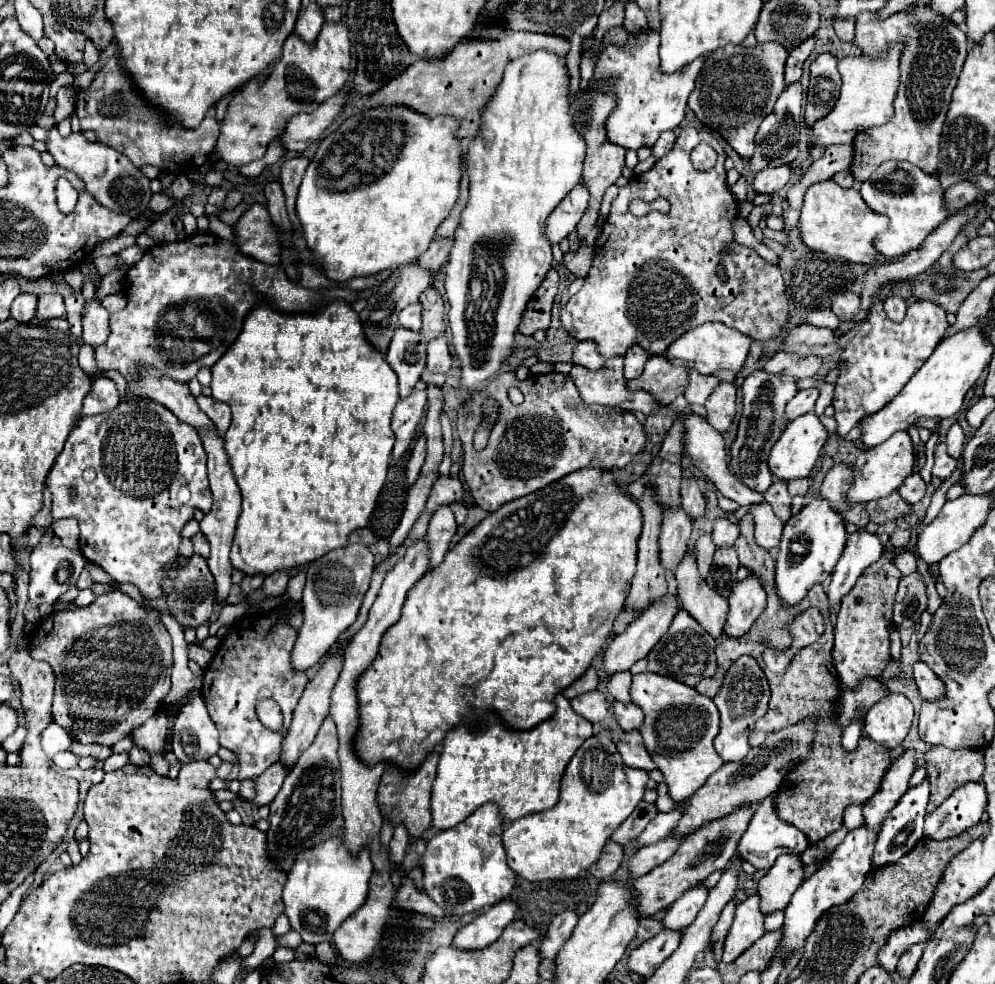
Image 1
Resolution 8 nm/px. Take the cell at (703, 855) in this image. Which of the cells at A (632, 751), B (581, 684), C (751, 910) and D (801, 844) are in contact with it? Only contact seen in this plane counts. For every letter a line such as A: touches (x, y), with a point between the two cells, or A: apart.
A: apart
B: apart
C: apart
D: touches (744, 830)

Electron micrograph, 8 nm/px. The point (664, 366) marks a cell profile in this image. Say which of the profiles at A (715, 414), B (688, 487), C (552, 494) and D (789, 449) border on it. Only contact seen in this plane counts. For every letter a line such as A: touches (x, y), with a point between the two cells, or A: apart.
A: apart
B: apart
C: apart
D: apart

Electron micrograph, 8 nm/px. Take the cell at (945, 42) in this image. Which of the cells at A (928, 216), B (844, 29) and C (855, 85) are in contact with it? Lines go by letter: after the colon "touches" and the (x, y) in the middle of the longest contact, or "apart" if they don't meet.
A: touches (898, 160)
B: touches (854, 29)
C: touches (897, 88)

